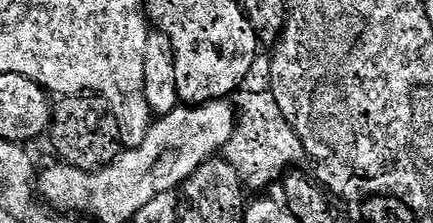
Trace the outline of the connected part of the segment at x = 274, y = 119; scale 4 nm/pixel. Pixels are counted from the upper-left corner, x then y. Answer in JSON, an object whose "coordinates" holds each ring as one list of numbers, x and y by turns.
{"coordinates":[[269,89,263,91,245,91,240,90,237,97,241,99,241,107,239,103,240,119,237,127,234,129,231,139,227,141,221,150,221,155,226,161,231,161,237,169,241,183,246,190,251,189,257,191,269,186,271,183,276,183,284,176,284,173,291,167,300,163,301,159,306,158,305,146,302,139,297,135,296,131,287,121,281,111,281,106,277,102,276,94]]}

